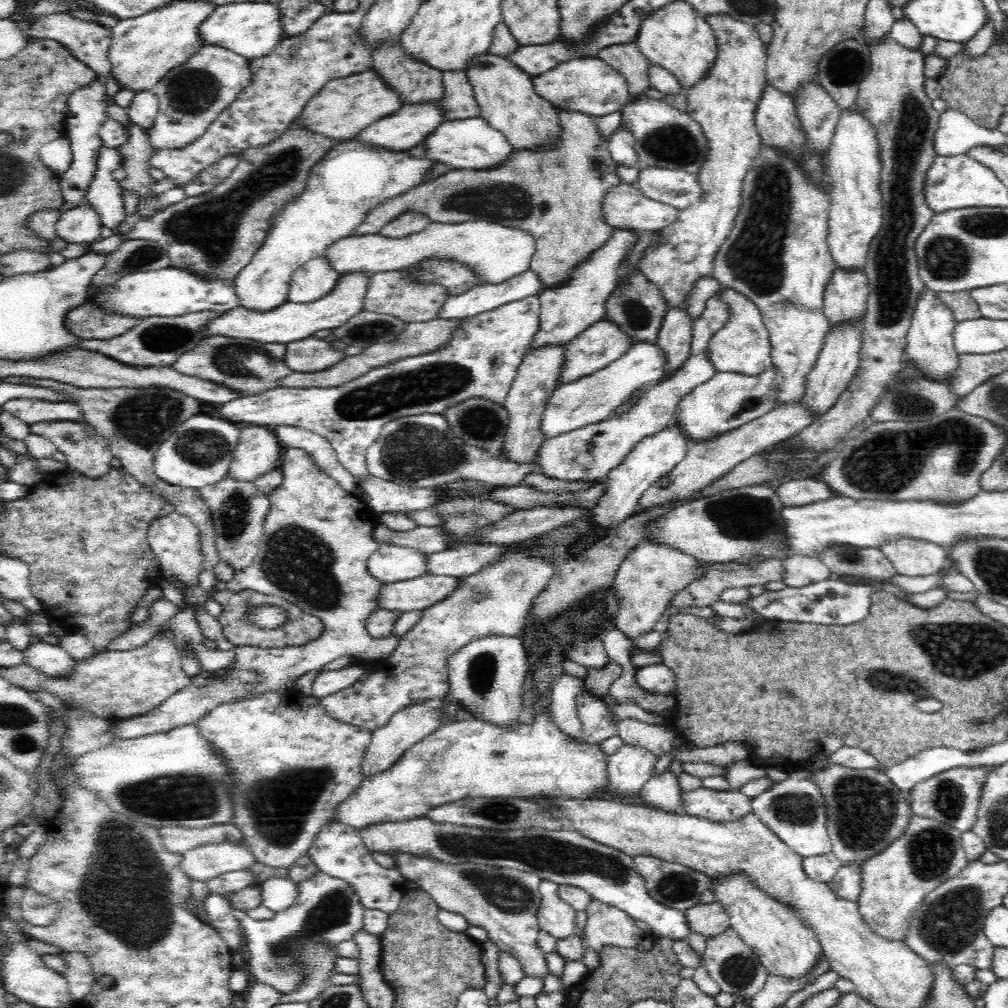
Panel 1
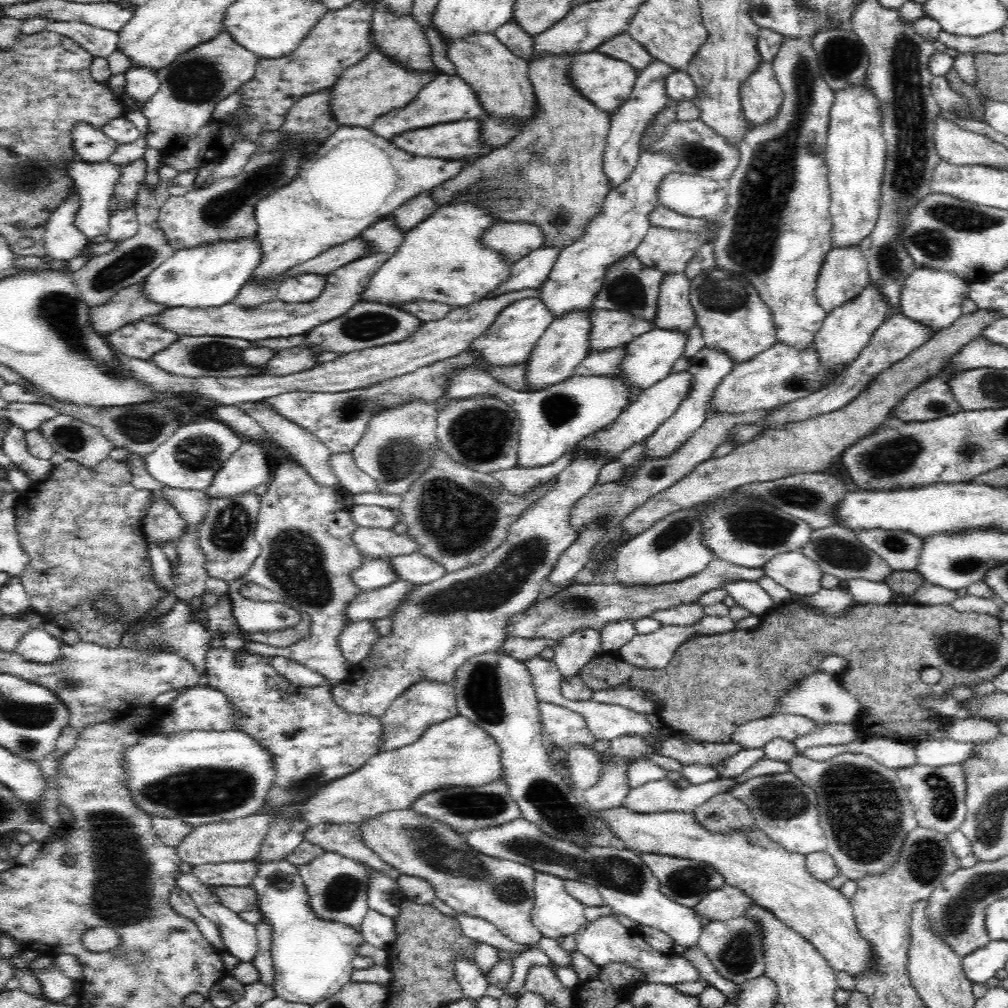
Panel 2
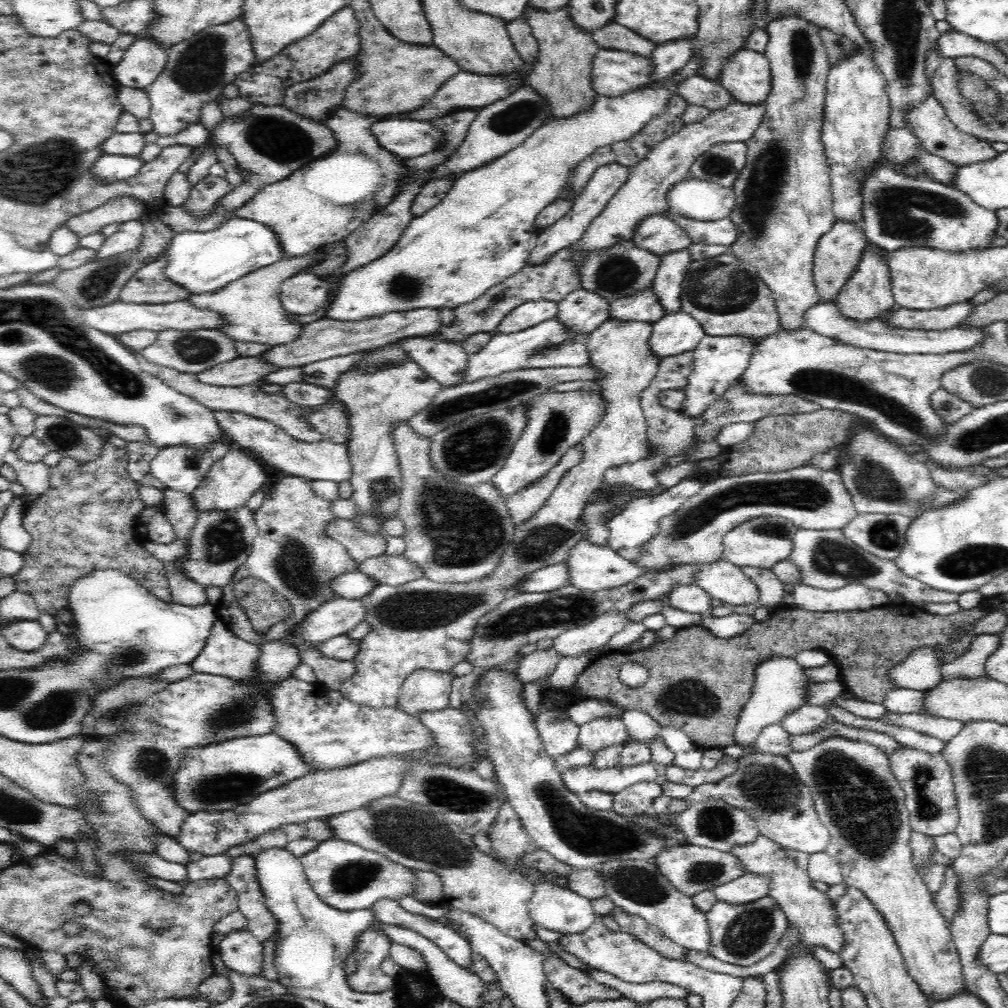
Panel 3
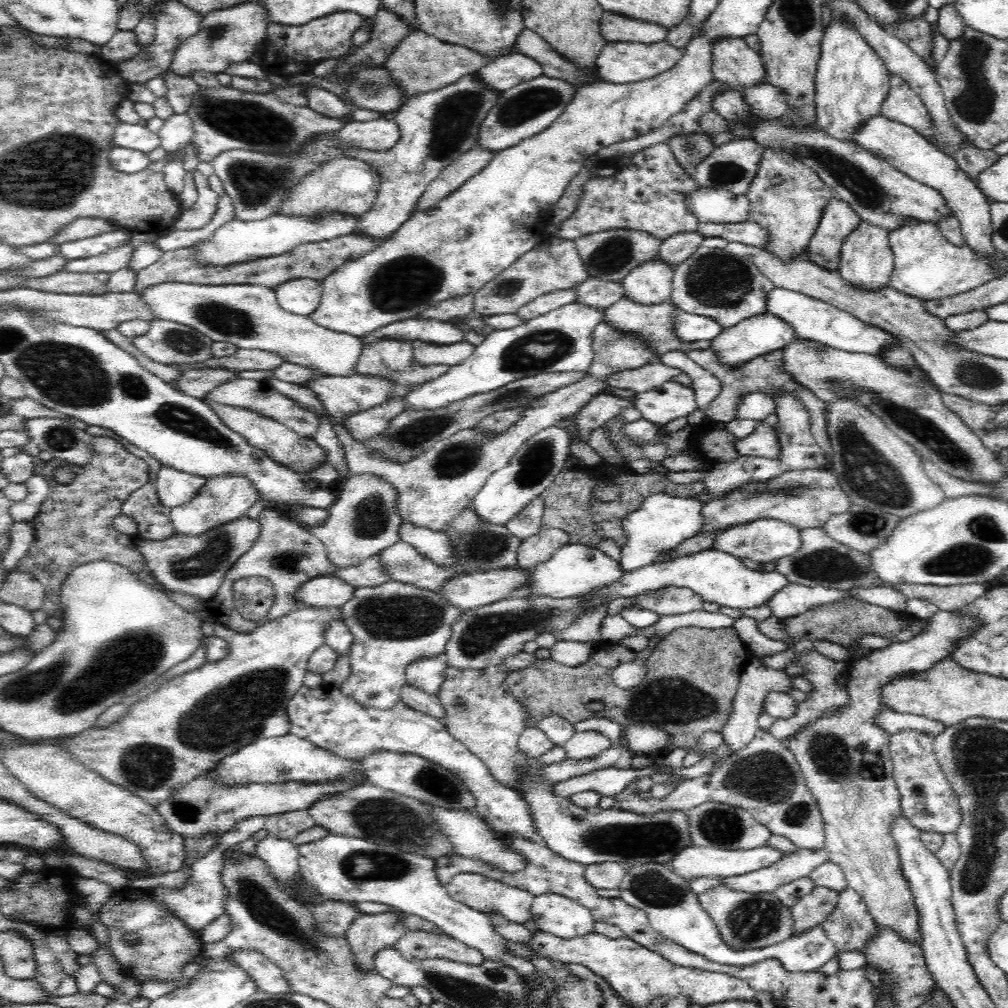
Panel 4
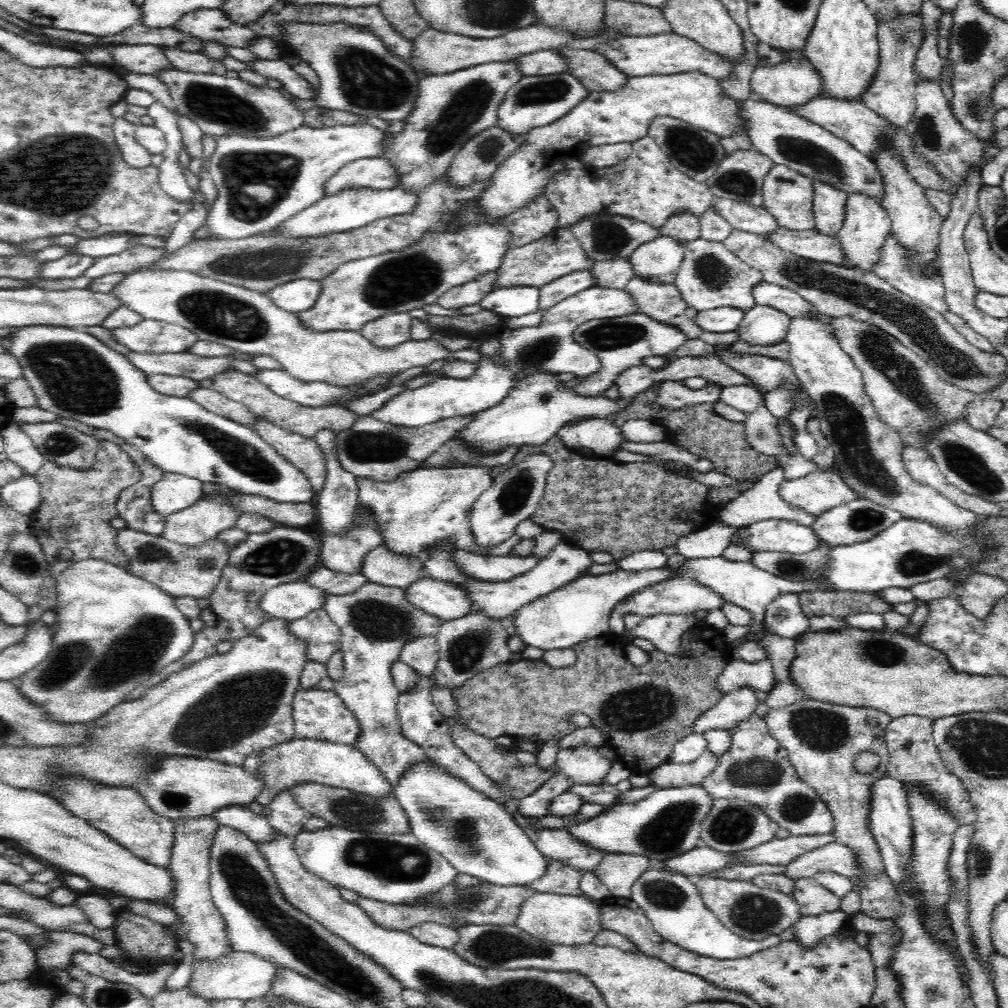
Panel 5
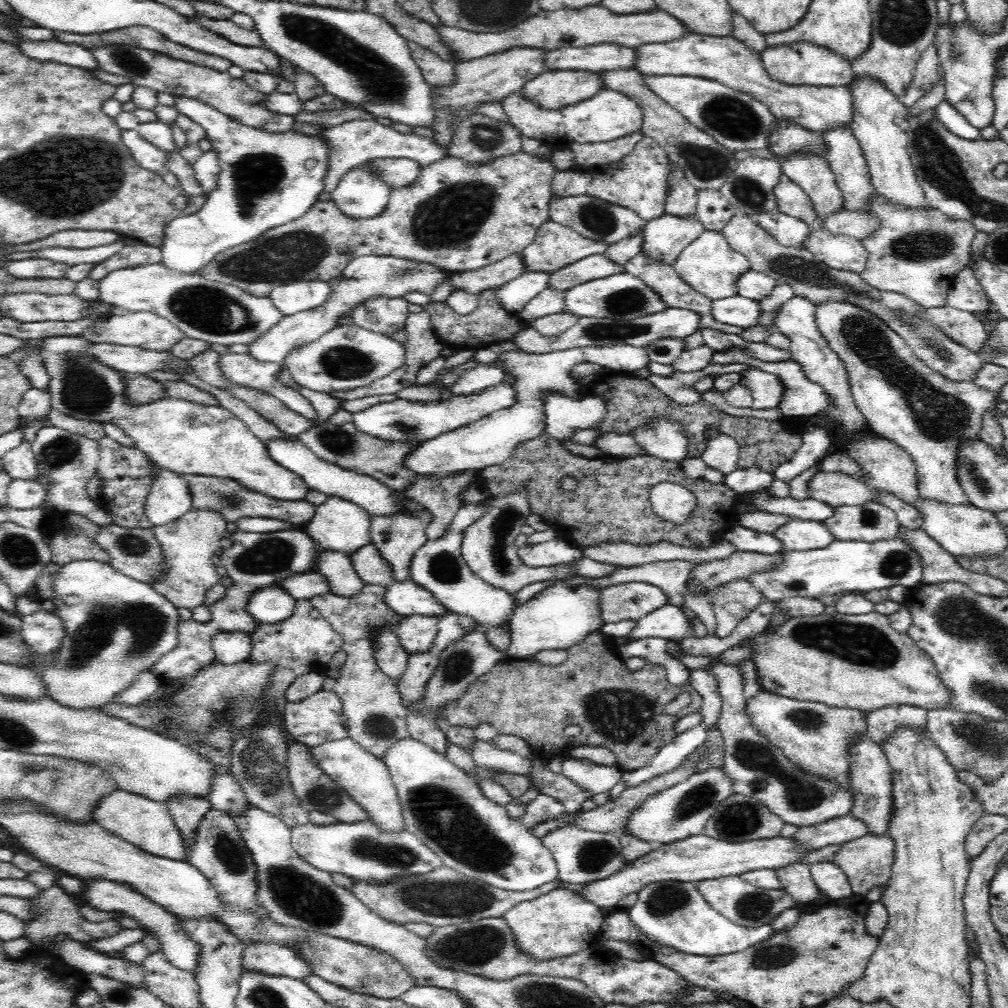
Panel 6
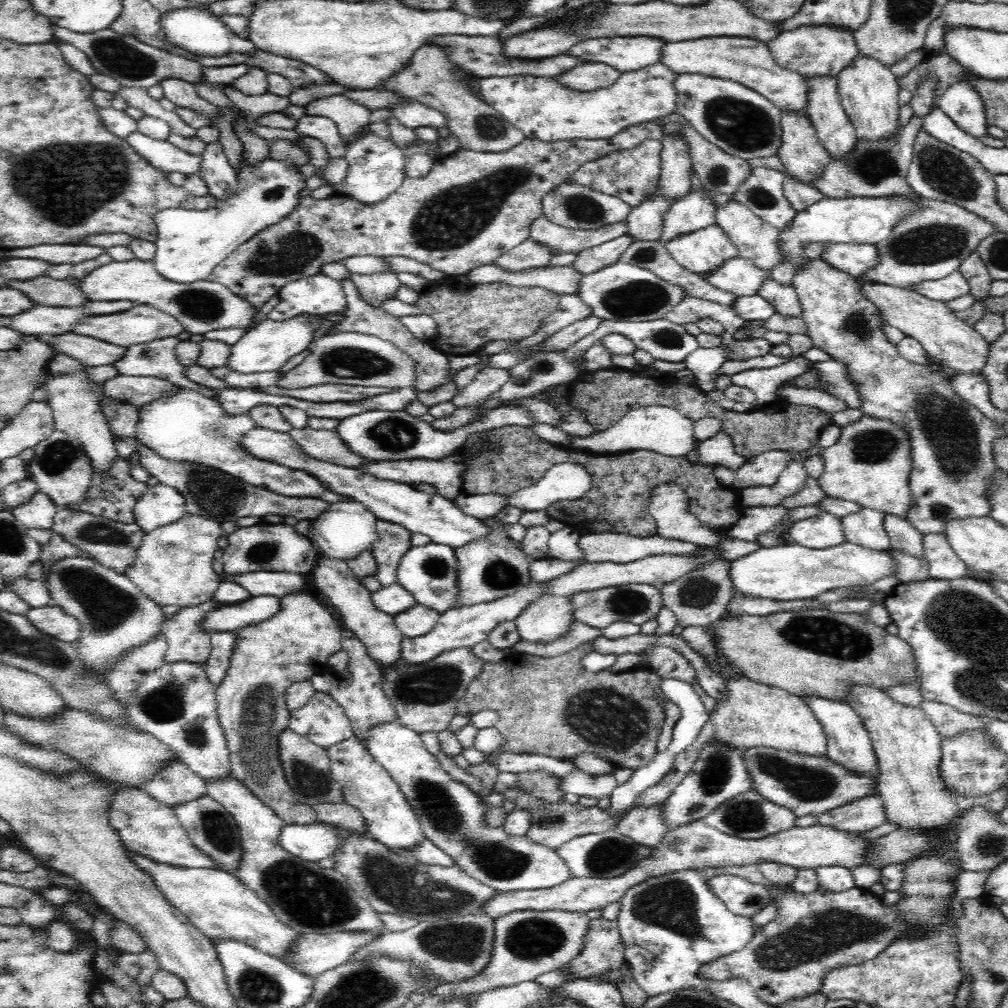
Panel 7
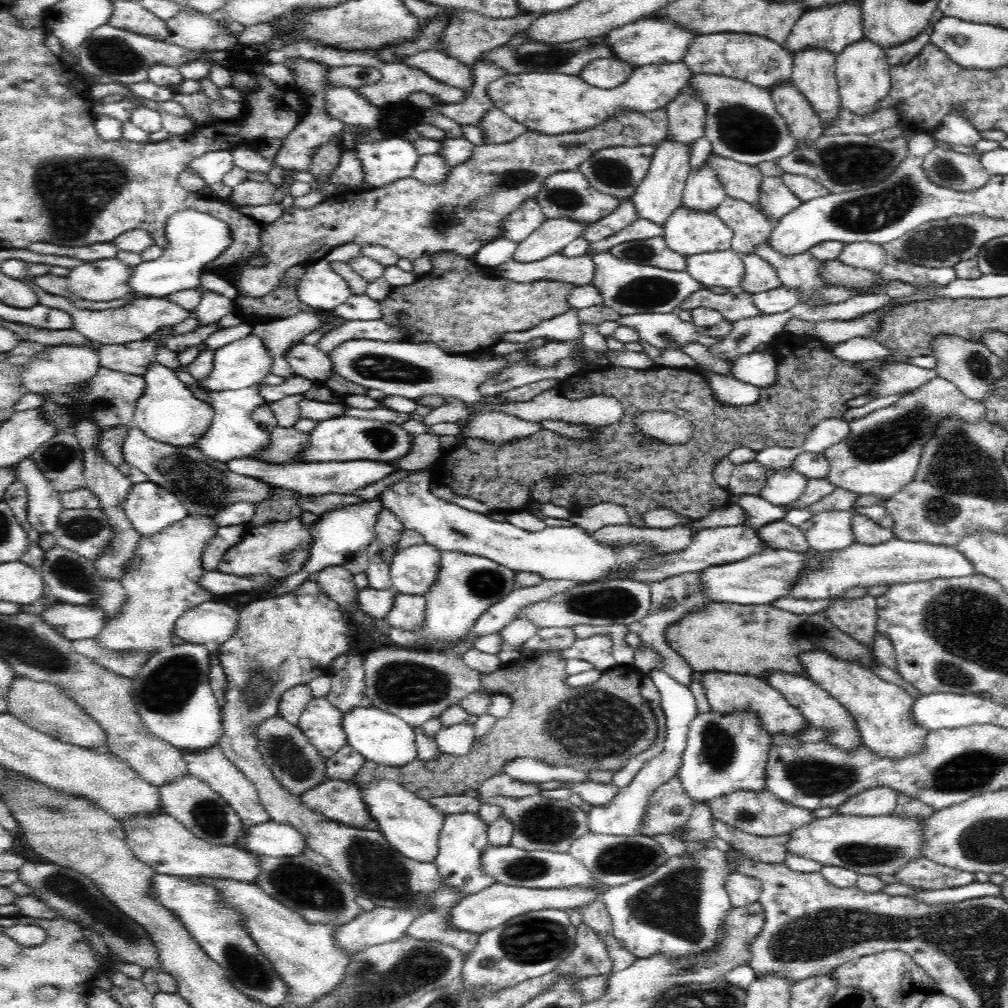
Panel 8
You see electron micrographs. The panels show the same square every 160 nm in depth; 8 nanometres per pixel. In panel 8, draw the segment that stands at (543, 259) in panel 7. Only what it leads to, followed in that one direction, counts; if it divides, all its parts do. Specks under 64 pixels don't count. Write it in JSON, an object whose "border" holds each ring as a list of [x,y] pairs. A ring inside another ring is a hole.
{"border":[[[568,218],[545,219],[540,228],[518,242],[512,258],[530,262],[560,253],[567,244],[582,236],[582,232],[590,225]]]}

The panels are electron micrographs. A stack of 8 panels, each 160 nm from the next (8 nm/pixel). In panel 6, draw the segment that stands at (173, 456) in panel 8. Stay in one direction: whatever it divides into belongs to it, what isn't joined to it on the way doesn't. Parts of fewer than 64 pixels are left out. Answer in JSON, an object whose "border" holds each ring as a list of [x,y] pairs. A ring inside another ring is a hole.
{"border":[[[181,474],[181,477],[188,480],[187,485],[192,495],[193,508],[217,512],[226,522],[236,522],[240,518],[262,516],[277,518],[303,527],[304,524],[312,520],[317,507],[305,498],[300,500],[278,500],[276,497],[250,490],[232,479],[185,474]]]}

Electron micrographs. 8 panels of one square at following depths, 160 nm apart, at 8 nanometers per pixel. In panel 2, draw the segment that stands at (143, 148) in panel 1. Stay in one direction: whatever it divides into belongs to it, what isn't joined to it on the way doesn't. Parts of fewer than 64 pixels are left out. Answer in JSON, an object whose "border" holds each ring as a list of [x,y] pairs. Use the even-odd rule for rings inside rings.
{"border":[[[193,168],[181,173],[178,172],[172,180],[162,181],[157,189],[147,189],[144,183],[140,186],[140,192],[136,196],[135,208],[138,232],[132,238],[121,242],[112,252],[89,259],[82,268],[71,274],[71,280],[80,291],[82,301],[86,303],[89,309],[107,304],[112,297],[128,285],[142,283],[150,276],[150,272],[174,254],[174,248],[172,248],[172,245],[168,245],[168,239],[164,237],[164,231],[157,224],[160,207],[170,197],[167,191],[169,184],[193,189],[196,176],[198,176],[198,169]]]}

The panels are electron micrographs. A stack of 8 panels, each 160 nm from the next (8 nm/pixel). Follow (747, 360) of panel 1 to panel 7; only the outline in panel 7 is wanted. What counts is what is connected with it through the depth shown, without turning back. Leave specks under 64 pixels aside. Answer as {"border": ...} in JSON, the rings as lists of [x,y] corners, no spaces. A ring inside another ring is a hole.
{"border":[[[716,223],[699,231],[675,236],[665,247],[681,267],[700,275],[704,280],[710,271],[728,259],[739,256],[736,245]]]}

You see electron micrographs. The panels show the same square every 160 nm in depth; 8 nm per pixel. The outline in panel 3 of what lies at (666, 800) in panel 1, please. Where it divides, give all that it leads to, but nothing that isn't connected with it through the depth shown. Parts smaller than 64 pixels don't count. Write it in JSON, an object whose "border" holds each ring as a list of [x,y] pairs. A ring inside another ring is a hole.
{"border":[[[638,782],[614,795],[613,811],[633,818],[648,814],[654,800],[662,794],[662,786],[657,783]]]}

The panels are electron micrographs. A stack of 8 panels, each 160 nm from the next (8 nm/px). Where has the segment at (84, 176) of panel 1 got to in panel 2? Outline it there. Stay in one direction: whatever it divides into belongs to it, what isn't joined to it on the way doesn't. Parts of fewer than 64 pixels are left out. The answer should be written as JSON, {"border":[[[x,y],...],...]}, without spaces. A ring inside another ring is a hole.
{"border":[[[78,122],[72,130],[72,147],[82,161],[101,163],[108,161],[120,144],[106,136],[100,128]],[[74,188],[72,191],[74,194],[51,212],[45,226],[44,248],[53,260],[72,260],[81,254],[90,242],[74,225],[81,200],[77,189]]]}

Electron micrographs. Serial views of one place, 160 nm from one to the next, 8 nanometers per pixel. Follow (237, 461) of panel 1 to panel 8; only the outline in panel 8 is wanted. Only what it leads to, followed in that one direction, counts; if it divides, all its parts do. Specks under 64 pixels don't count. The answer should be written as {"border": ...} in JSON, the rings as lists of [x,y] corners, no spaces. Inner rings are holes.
{"border":[[[188,515],[184,520],[164,528],[162,532],[150,536],[142,535],[142,540],[138,542],[138,548],[136,548],[132,560],[128,562],[125,576],[121,580],[127,599],[119,613],[104,625],[102,632],[96,637],[97,643],[102,648],[119,651],[121,654],[134,650],[137,650],[137,652],[152,652],[152,650],[169,646],[170,636],[173,634],[178,617],[197,604],[214,600],[214,594],[202,588],[199,581],[206,572],[201,559],[204,547],[217,533],[218,527],[220,526],[211,517]]]}

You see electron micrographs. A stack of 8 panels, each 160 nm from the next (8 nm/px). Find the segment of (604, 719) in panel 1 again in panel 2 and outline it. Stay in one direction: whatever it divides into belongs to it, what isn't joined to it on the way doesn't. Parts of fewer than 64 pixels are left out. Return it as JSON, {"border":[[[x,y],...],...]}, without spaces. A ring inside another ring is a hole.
{"border":[[[538,702],[538,705],[544,726],[543,734],[548,736],[548,740],[554,746],[566,752],[572,744],[590,747],[596,744],[597,740],[587,729],[586,721],[581,714],[572,712],[560,705],[544,702]]]}

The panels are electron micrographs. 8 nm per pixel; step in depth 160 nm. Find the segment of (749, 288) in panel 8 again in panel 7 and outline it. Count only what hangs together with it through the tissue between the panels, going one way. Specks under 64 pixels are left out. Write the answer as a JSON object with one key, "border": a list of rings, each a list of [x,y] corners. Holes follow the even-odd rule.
{"border":[[[770,272],[759,288],[759,296],[768,300],[777,311],[776,314],[796,316],[802,318],[802,308],[794,287],[786,286],[774,279]]]}

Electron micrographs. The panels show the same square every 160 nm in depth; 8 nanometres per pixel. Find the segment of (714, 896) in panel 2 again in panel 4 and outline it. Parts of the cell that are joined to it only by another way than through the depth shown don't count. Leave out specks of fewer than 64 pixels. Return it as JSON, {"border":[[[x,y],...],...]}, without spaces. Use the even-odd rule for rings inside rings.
{"border":[[[826,848],[820,850],[796,850],[790,856],[784,856],[778,862],[774,862],[766,868],[760,868],[752,872],[723,879],[722,885],[756,894],[757,892],[772,893],[778,886],[788,884],[792,880],[809,876],[814,868],[829,861],[829,853]]]}

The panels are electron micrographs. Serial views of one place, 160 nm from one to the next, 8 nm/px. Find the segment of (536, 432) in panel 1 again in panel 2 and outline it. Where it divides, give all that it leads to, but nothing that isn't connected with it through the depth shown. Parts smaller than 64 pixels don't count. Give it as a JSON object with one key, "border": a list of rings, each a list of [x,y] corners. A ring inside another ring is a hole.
{"border":[[[572,310],[572,312],[566,312],[562,318],[555,318],[549,325],[526,362],[525,378],[530,390],[547,389],[570,379],[570,376],[574,374],[574,368],[577,368],[589,354],[588,345],[592,335],[591,314],[586,310]]]}

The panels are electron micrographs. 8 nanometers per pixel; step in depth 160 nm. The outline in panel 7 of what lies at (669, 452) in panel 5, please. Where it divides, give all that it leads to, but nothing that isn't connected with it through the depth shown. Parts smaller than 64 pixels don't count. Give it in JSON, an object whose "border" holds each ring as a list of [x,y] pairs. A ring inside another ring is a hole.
{"border":[[[719,438],[710,444],[703,441],[696,445],[696,451],[699,462],[704,463],[710,458],[713,464],[728,467],[734,472],[748,460],[735,451],[734,444],[729,439]]]}

